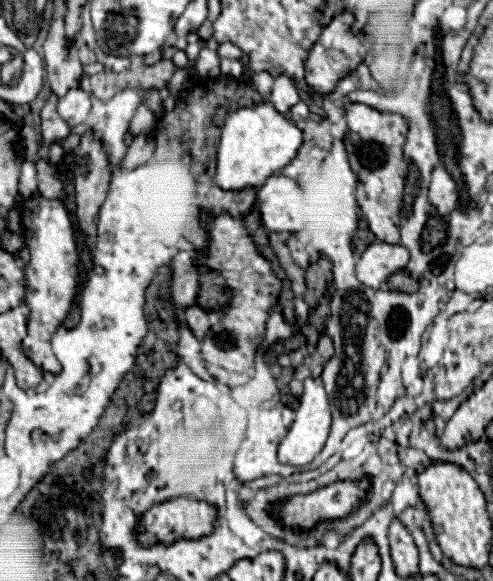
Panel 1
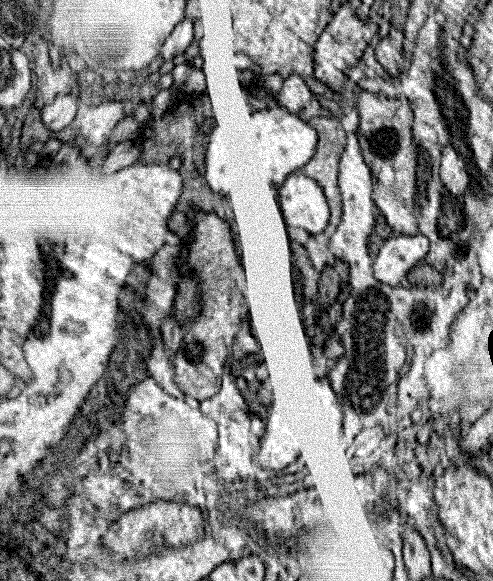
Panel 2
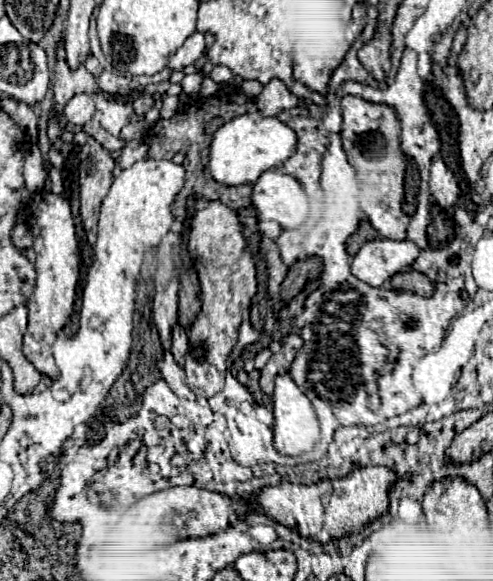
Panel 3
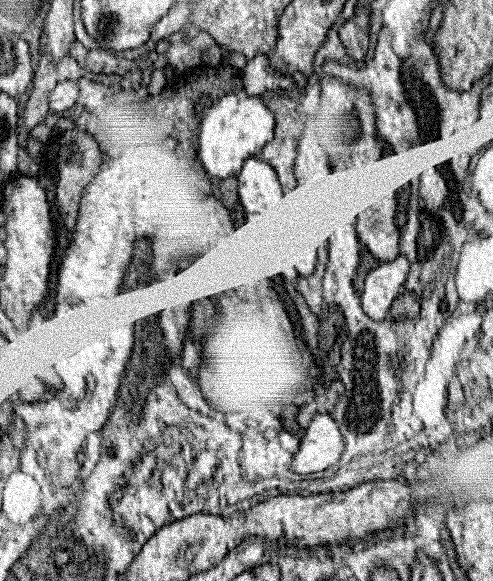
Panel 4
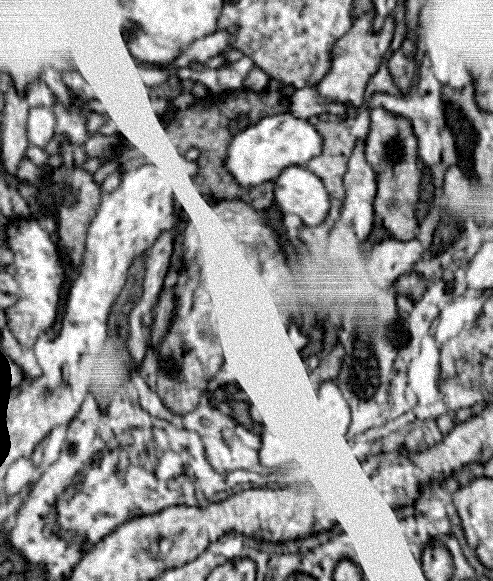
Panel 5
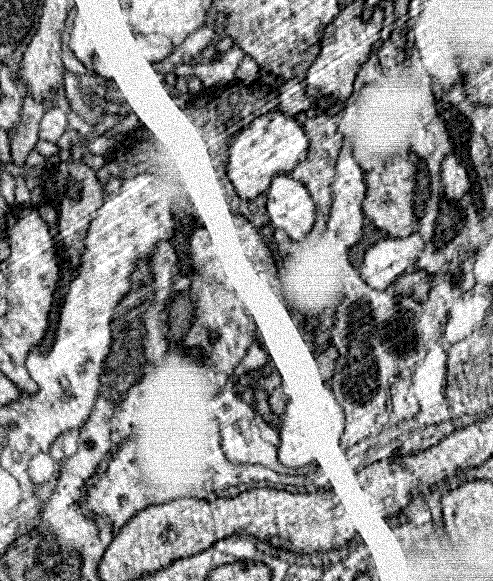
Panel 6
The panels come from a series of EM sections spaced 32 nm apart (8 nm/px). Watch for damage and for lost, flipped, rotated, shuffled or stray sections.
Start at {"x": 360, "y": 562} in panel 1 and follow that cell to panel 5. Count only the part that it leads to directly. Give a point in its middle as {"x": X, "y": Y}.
{"x": 348, "y": 575}

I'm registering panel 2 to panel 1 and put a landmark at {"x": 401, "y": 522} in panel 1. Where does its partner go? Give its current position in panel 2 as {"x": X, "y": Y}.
{"x": 414, "y": 522}

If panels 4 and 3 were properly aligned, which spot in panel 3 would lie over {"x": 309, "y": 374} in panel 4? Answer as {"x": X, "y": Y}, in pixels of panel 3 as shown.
{"x": 265, "y": 332}

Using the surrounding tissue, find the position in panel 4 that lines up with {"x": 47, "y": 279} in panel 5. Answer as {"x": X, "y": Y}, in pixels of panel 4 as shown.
{"x": 37, "y": 245}

